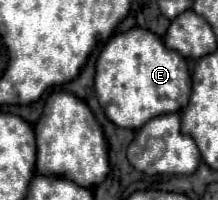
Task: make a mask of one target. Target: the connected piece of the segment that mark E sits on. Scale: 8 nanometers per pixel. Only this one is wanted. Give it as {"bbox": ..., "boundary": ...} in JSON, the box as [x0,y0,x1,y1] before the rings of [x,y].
{"bbox":[94,27,190,129],"boundary":[[[134,27],[108,39],[96,61],[94,87],[104,113],[114,125],[140,129],[152,117],[182,111],[188,105],[190,73],[184,57],[168,49],[156,33]]]}

